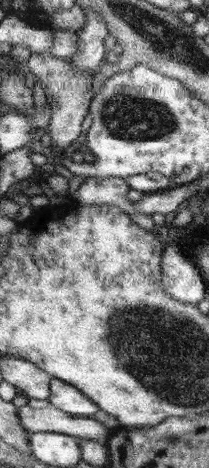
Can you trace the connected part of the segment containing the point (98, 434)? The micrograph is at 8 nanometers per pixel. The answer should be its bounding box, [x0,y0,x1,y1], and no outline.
[19,408,114,444]

